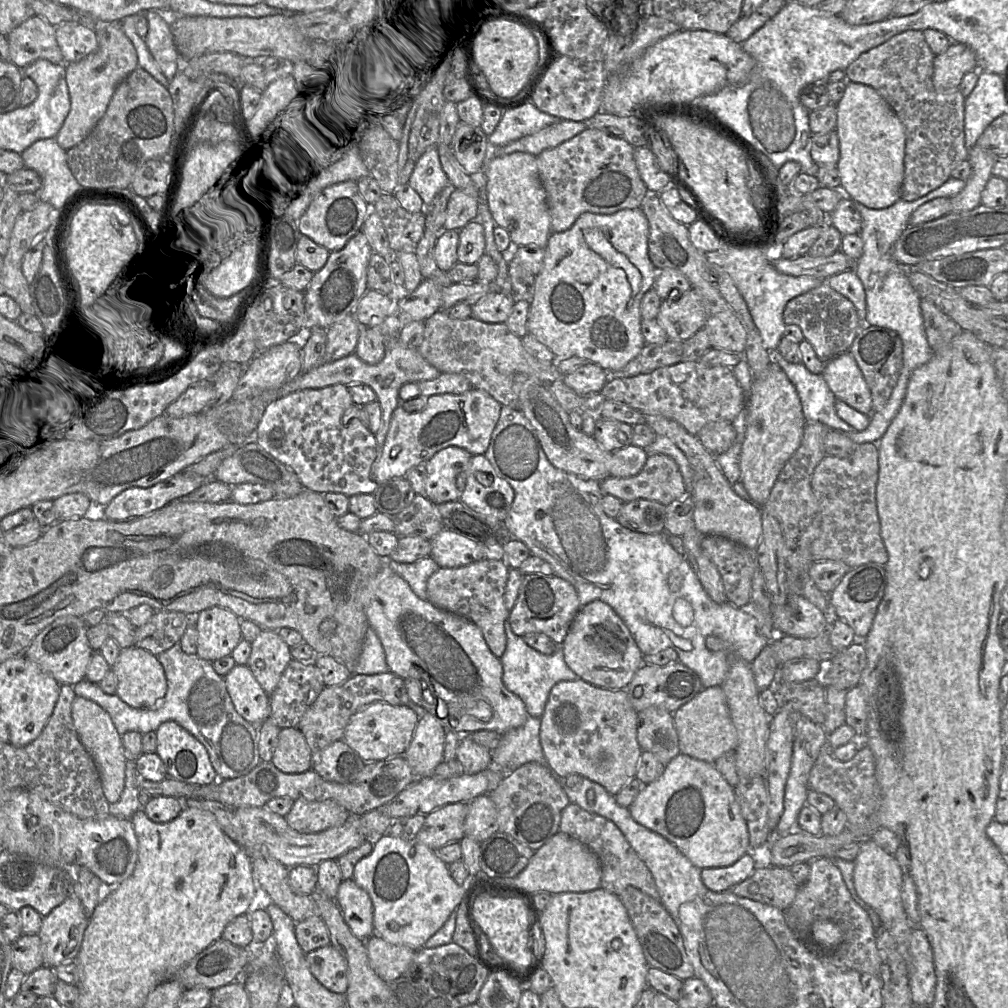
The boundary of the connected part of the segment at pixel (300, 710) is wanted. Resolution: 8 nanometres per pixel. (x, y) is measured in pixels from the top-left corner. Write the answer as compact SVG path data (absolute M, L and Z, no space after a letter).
M292 659L269 696L272 721L280 728L297 728L307 708L325 687L314 663Z

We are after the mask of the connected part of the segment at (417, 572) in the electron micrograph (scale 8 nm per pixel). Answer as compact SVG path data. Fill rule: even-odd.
M430 556L413 563L400 563L387 560L391 570L403 578L411 590L421 600L427 600L427 582L430 576L440 567Z

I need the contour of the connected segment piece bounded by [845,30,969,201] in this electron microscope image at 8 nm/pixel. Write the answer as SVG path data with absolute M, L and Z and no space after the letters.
M908 30L897 34L883 44L862 53L845 69L845 80L874 88L889 104L905 128L904 180L901 199L914 201L938 188L951 178L952 170L968 158L965 145L964 104L965 97L958 89L938 91L933 85L933 61L935 54L925 41L923 32Z

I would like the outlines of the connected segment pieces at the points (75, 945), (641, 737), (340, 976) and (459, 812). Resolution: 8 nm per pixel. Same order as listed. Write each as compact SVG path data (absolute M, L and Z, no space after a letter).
M70 895L43 917L38 935L41 939L44 965L56 967L77 958L88 925L80 899Z
M661 708L638 712L637 740L642 751L651 752L665 766L680 754L673 714Z
M331 944L306 954L308 968L329 991L344 995L348 987L347 961Z
M462 802L434 810L425 817L415 842L432 850L437 850L451 842L460 842L465 837L464 822L467 813L468 803Z

